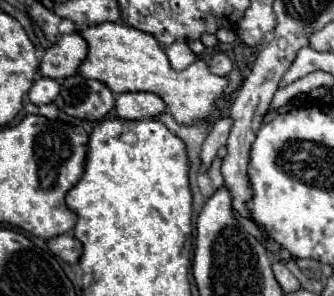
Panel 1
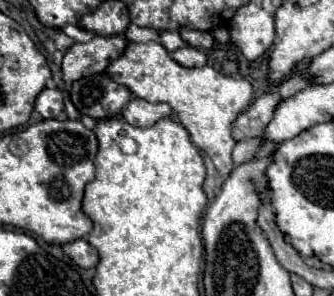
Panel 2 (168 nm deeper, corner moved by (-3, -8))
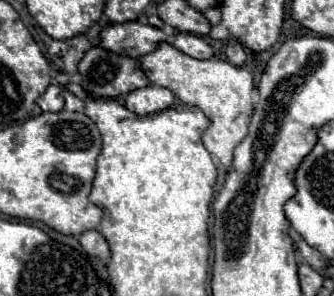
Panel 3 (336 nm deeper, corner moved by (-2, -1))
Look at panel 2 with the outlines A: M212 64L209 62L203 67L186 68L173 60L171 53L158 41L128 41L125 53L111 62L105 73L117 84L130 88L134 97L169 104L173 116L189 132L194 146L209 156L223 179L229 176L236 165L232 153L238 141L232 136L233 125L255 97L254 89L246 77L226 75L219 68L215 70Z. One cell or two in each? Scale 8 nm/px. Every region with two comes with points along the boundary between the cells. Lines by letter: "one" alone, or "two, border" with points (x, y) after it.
A: one

